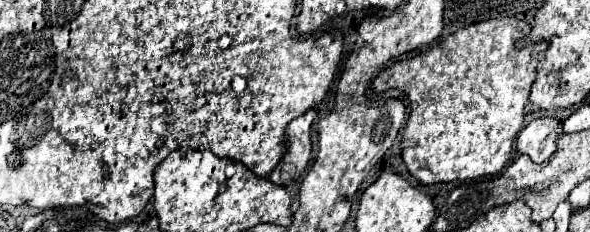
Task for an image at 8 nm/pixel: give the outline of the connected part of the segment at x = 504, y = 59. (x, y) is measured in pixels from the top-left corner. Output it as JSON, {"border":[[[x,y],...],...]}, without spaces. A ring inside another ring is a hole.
{"border":[[[495,18],[461,27],[441,40],[437,46],[405,60],[395,60],[385,66],[375,82],[375,92],[397,86],[409,96],[411,112],[401,138],[401,156],[407,170],[421,184],[473,180],[479,176],[499,174],[511,158],[513,142],[525,122],[525,106],[535,80],[535,64],[545,56],[549,42],[531,42],[525,48],[515,48],[515,42],[529,32],[529,24],[517,18]]]}

